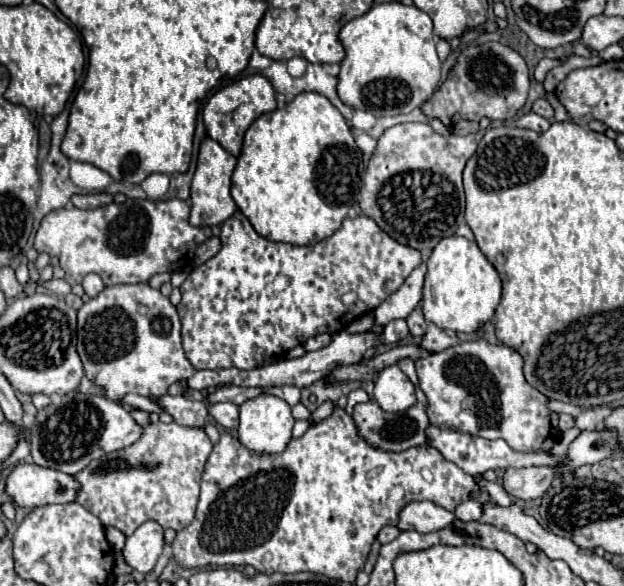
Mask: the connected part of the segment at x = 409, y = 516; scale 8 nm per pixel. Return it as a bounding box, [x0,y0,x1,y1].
[400,502,456,532]

